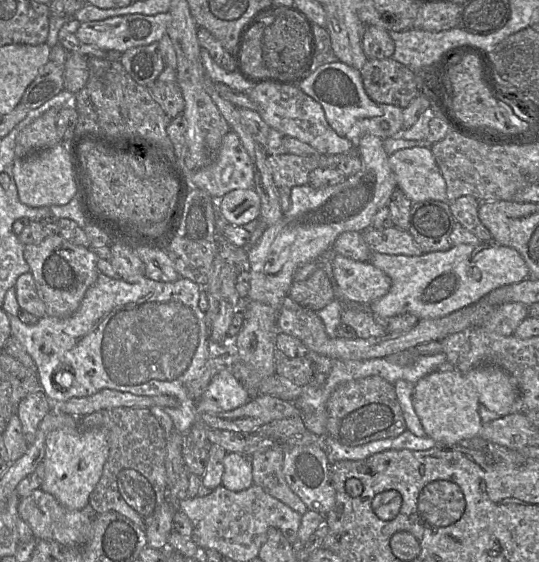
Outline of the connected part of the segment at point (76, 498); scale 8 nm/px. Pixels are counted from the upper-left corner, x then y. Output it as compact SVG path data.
M78 425L76 429L56 429L51 431L45 440L45 456L42 461L44 479L40 489L53 495L66 508L82 510L89 503L90 494L101 477L108 454L109 446L104 429L92 428L83 430Z

